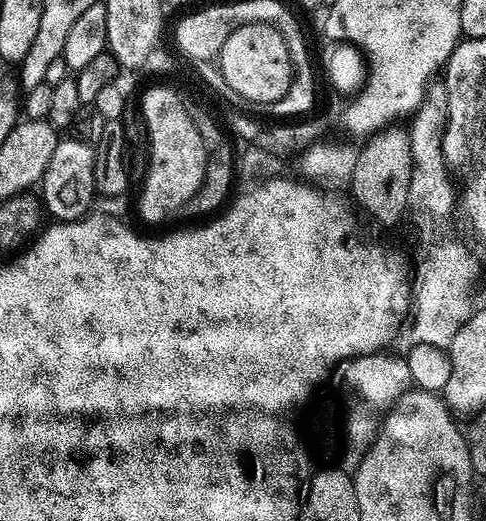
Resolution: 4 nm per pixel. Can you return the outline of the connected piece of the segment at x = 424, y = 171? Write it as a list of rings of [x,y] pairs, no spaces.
[[[433,80],[428,86],[424,101],[411,118],[412,127],[407,130],[410,139],[410,155],[412,156],[412,174],[410,175],[410,198],[432,221],[444,221],[448,212],[454,209],[458,201],[458,193],[454,188],[453,178],[448,172],[442,151],[444,128],[448,118],[448,100],[443,80]]]

